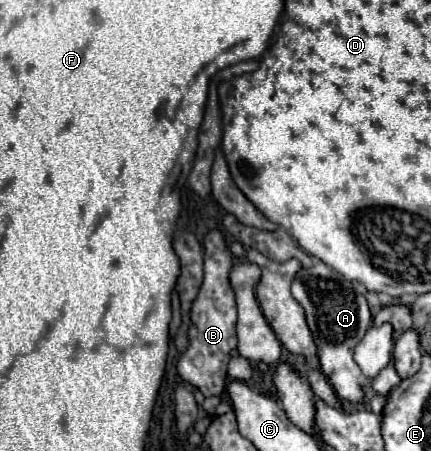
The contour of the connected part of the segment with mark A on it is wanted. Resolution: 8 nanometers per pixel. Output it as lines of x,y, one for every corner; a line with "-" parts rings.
317,261
309,269
301,269
293,277
291,295
305,309
305,319
317,345
321,371
329,379
335,395
339,397
339,401
359,403
363,399
363,387
361,369
353,361
353,349
371,327
371,311
367,307
365,295
359,293
351,281
347,281
343,275
321,261

